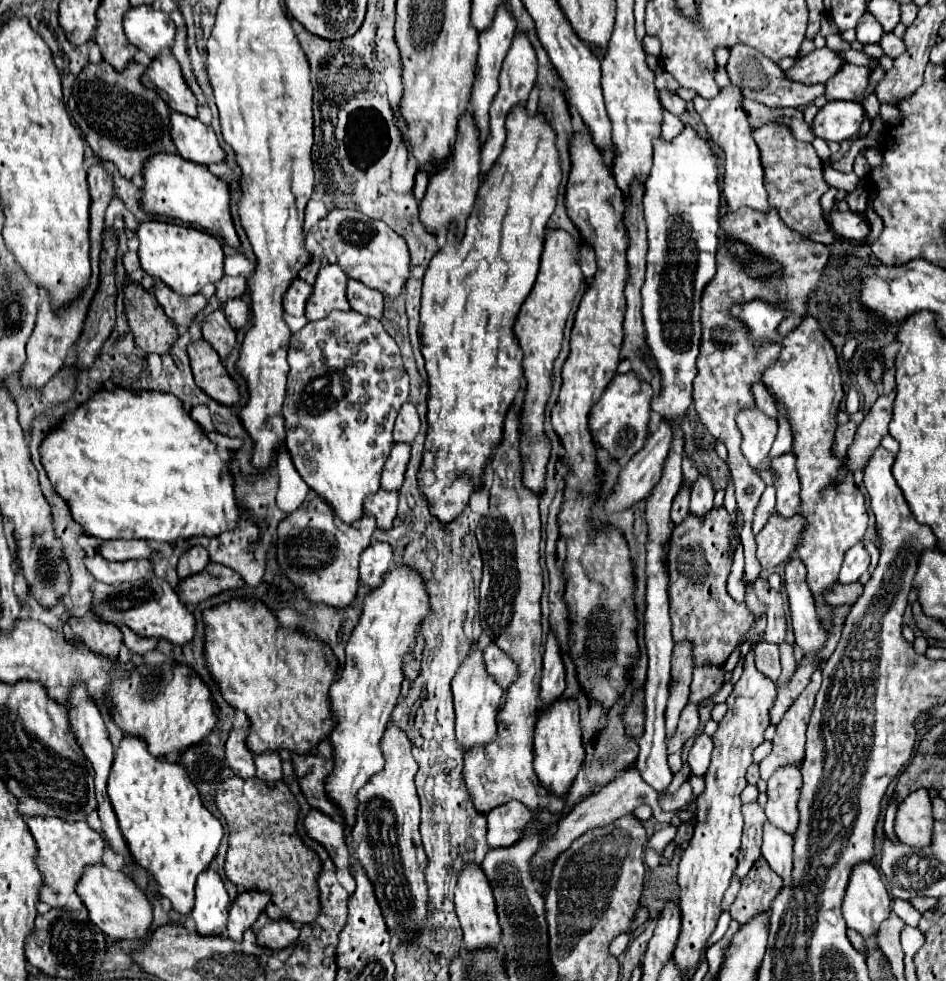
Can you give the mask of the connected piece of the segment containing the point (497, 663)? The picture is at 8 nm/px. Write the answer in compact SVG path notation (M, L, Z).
M491 644L485 652L485 666L487 672L499 682L499 686L503 690L507 690L515 678L517 678L517 666L515 662L511 662L511 658L507 658L507 654L503 654L503 650L499 650L495 644Z

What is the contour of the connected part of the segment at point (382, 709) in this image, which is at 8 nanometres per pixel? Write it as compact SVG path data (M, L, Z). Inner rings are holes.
M397 566L387 572L383 584L363 602L359 624L347 642L345 666L329 690L335 728L329 734L329 742L333 746L333 772L325 780L325 790L331 802L335 802L341 810L347 828L355 822L357 790L385 766L379 742L395 702L399 702L403 682L401 660L405 652L413 650L415 634L419 632L419 624L425 620L427 612L429 596L423 578L407 566Z

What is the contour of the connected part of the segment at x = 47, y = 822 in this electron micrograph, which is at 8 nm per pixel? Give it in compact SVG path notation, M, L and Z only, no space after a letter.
M31 816L27 820L27 826L37 844L37 858L35 858L37 868L45 876L43 886L39 888L39 900L53 908L79 910L83 902L75 892L75 882L83 874L85 866L101 862L105 846L103 838L85 822L65 822L55 816Z

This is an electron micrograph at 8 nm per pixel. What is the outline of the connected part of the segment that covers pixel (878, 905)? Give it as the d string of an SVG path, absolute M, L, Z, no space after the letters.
M859 862L859 866L855 866L855 870L851 870L851 882L847 884L845 900L843 900L843 918L845 918L847 926L857 930L863 936L867 950L871 950L871 948L877 948L875 932L877 932L879 924L885 918L889 918L889 914L891 914L891 898L881 880L881 874L875 870L873 862Z

